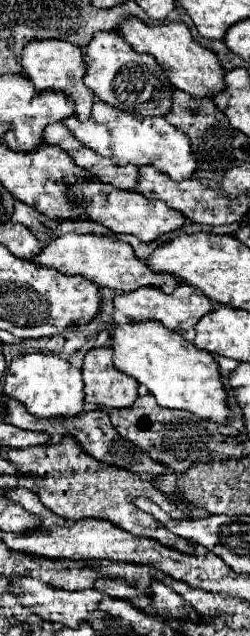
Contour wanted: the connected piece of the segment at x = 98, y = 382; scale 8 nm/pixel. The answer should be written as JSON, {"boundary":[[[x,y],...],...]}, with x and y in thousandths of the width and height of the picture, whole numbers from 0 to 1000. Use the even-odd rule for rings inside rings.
{"boundary":[[[372,547],[332,566],[332,601],[340,601],[340,632],[372,638],[500,642],[548,626],[540,594],[460,582],[444,566],[444,550]]]}

